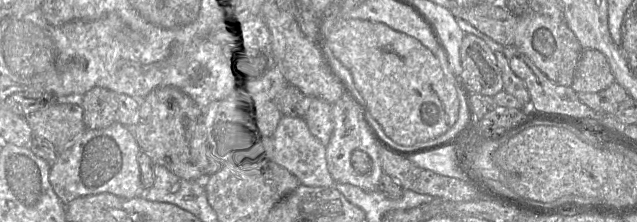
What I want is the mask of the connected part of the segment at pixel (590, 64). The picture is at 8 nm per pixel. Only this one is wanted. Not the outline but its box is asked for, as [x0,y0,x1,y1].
[571,49,615,93]

